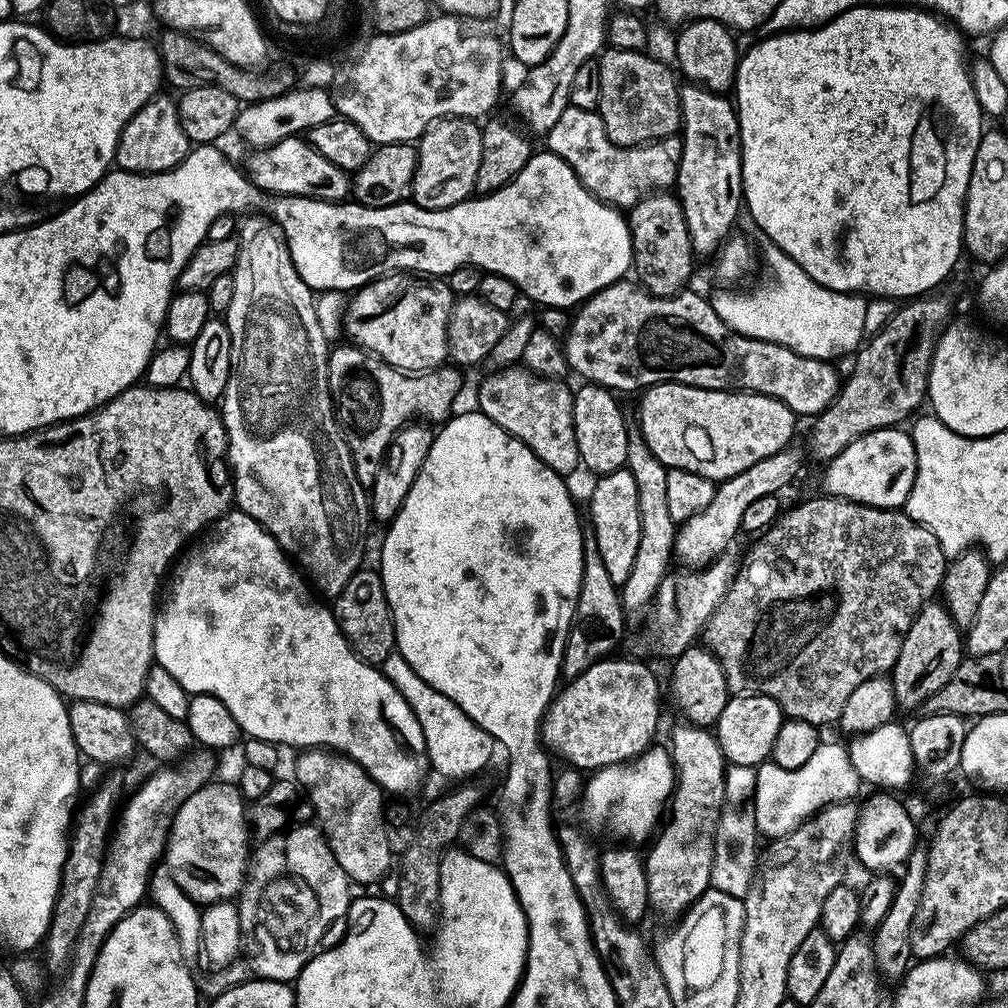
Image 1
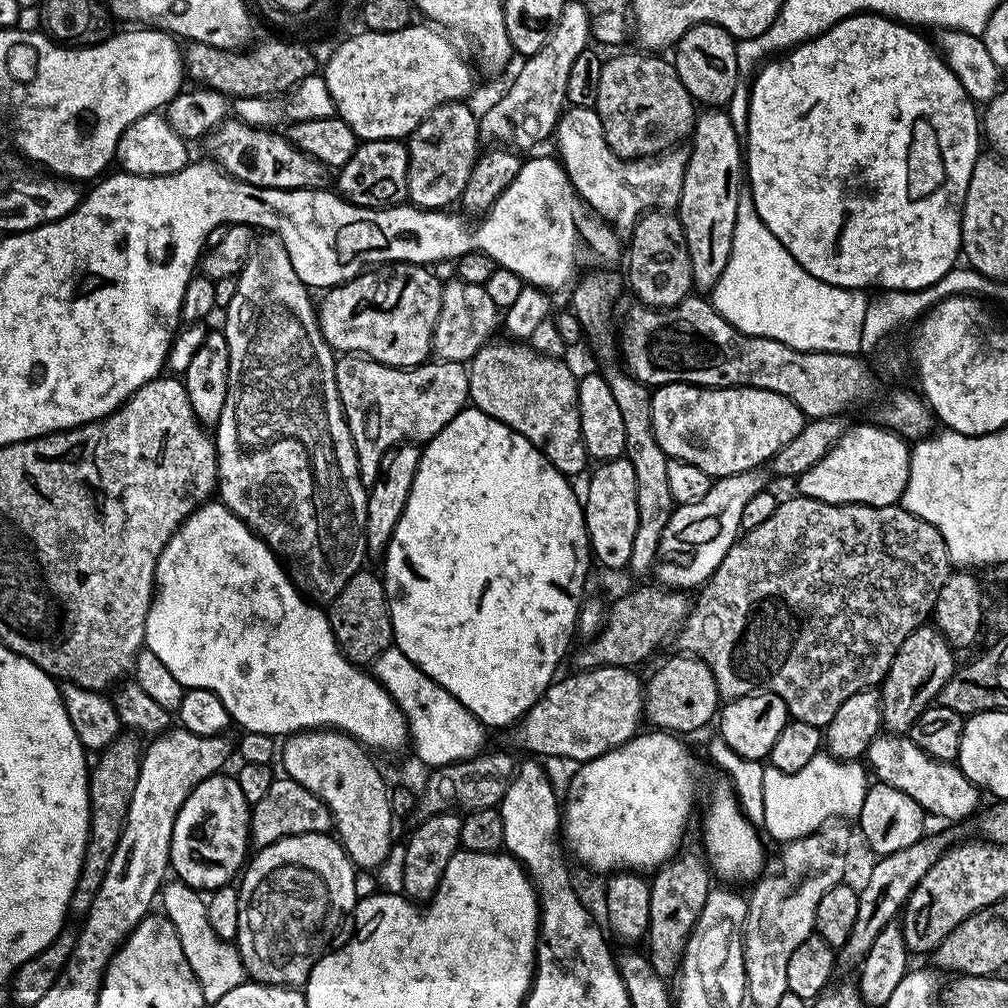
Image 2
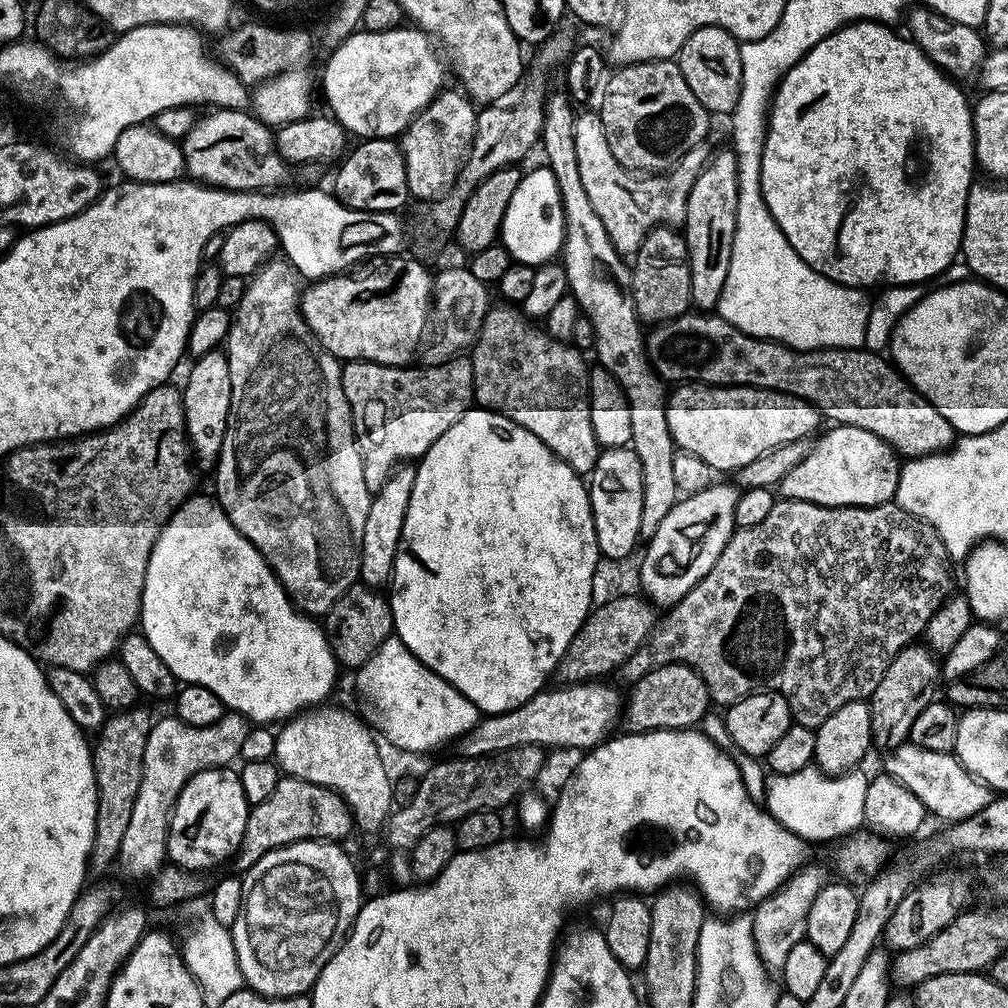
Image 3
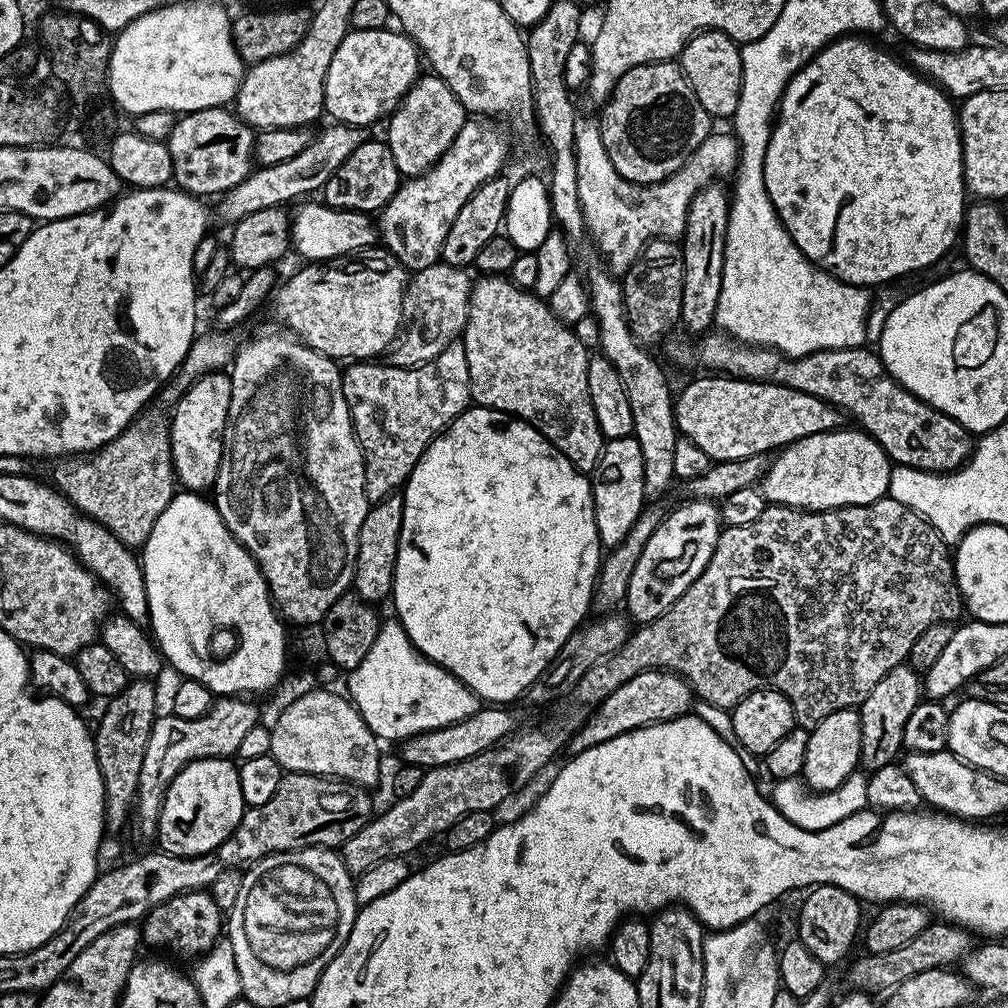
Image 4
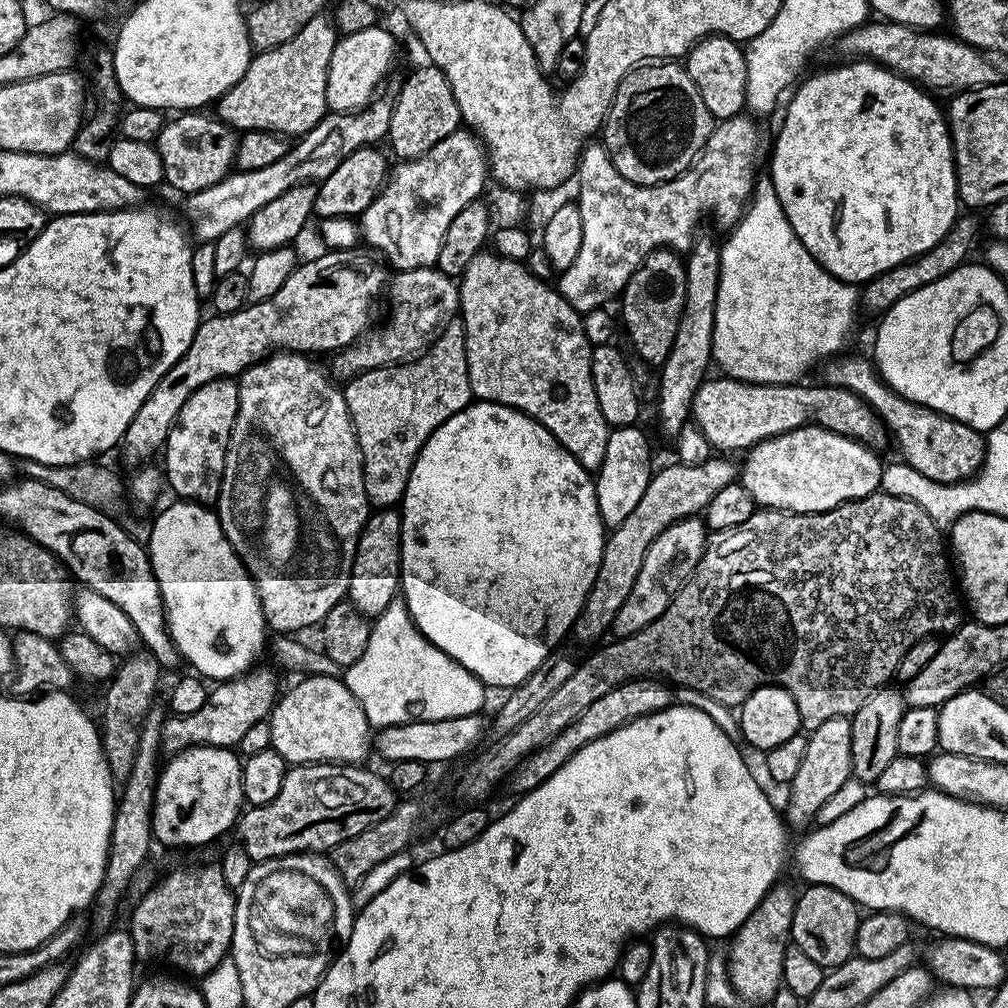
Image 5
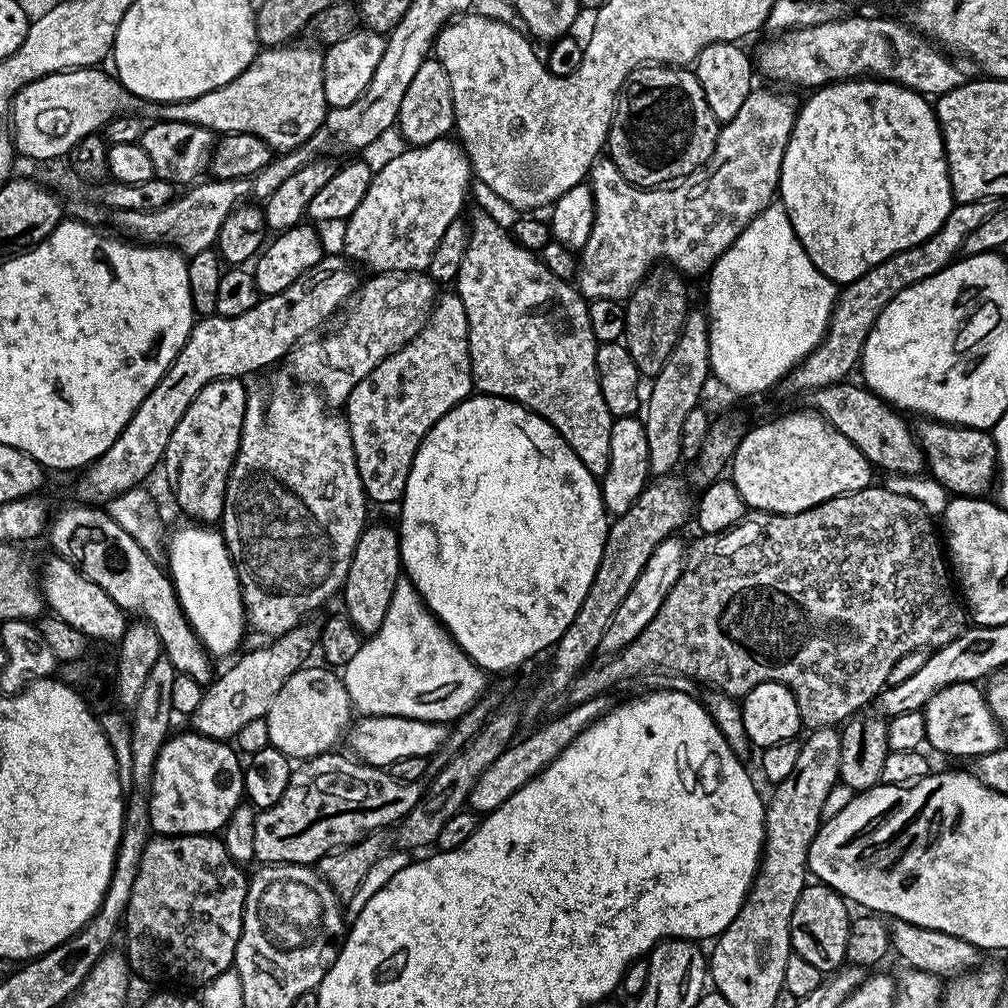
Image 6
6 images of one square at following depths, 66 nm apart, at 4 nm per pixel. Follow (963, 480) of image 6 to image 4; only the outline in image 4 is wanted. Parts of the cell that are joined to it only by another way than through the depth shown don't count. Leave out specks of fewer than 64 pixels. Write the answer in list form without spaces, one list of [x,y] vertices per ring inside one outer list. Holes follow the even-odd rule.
[[[709,330],[703,333],[697,339],[700,341],[693,348],[690,341],[683,340],[682,337],[676,335],[669,335],[662,345],[662,351],[668,355],[670,363],[688,364],[692,360],[693,352],[697,362],[704,367],[701,369],[705,373],[735,376],[741,380],[762,380],[769,384],[784,384],[788,388],[802,390],[802,394],[814,394],[835,408],[839,408],[841,413],[848,415],[849,412],[860,423],[857,425],[878,441],[893,465],[910,466],[917,468],[919,472],[952,472],[954,469],[962,467],[972,457],[973,433],[942,410],[938,410],[934,406],[922,402],[914,394],[910,394],[910,390],[903,388],[888,373],[879,355],[875,351],[867,352],[867,347],[831,348],[809,356],[789,358],[774,348],[761,348],[755,344],[745,344],[737,340],[735,336],[729,336],[723,330]]]

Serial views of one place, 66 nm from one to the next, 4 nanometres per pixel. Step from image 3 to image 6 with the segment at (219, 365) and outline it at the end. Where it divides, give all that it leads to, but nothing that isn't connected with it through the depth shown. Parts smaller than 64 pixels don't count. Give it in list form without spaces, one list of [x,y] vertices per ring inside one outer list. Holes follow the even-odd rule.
[[[221,379],[209,382],[190,402],[170,434],[162,461],[162,471],[176,504],[193,521],[212,526],[224,515],[224,491],[244,425],[249,389],[243,379]]]

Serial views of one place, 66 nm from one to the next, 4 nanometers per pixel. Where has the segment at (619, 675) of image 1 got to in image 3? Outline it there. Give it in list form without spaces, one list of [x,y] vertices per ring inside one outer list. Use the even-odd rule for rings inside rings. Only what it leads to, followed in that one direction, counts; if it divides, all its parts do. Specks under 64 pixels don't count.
[[[594,679],[589,680],[586,684],[549,687],[547,690],[536,692],[534,698],[530,698],[514,710],[485,715],[465,736],[460,737],[458,741],[459,755],[495,756],[497,752],[521,748],[527,744],[534,744],[545,750],[551,750],[551,748],[584,748],[583,750],[597,748],[599,744],[605,743],[613,735],[612,727],[618,724],[622,716],[622,692],[619,692],[614,685],[604,683],[608,682]]]

